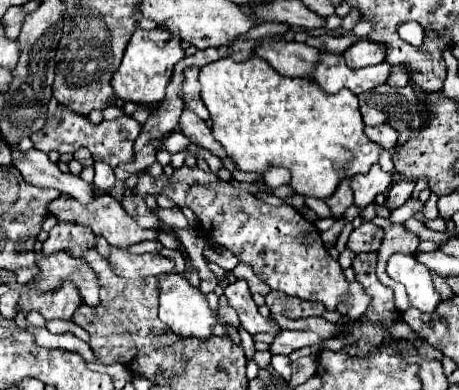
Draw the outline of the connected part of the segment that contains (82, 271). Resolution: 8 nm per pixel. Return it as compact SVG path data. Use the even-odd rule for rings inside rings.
M53 253L49 257L37 259L37 269L39 275L33 281L41 293L57 291L63 281L73 281L83 303L91 307L99 303L95 271L81 257L71 257L69 253Z

